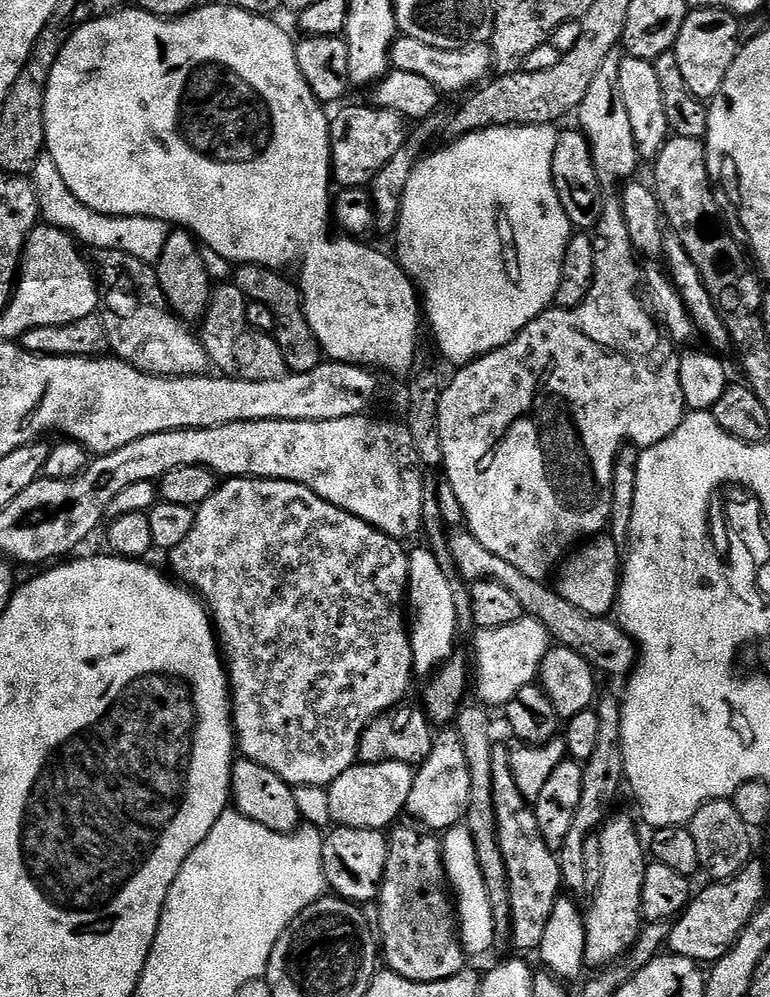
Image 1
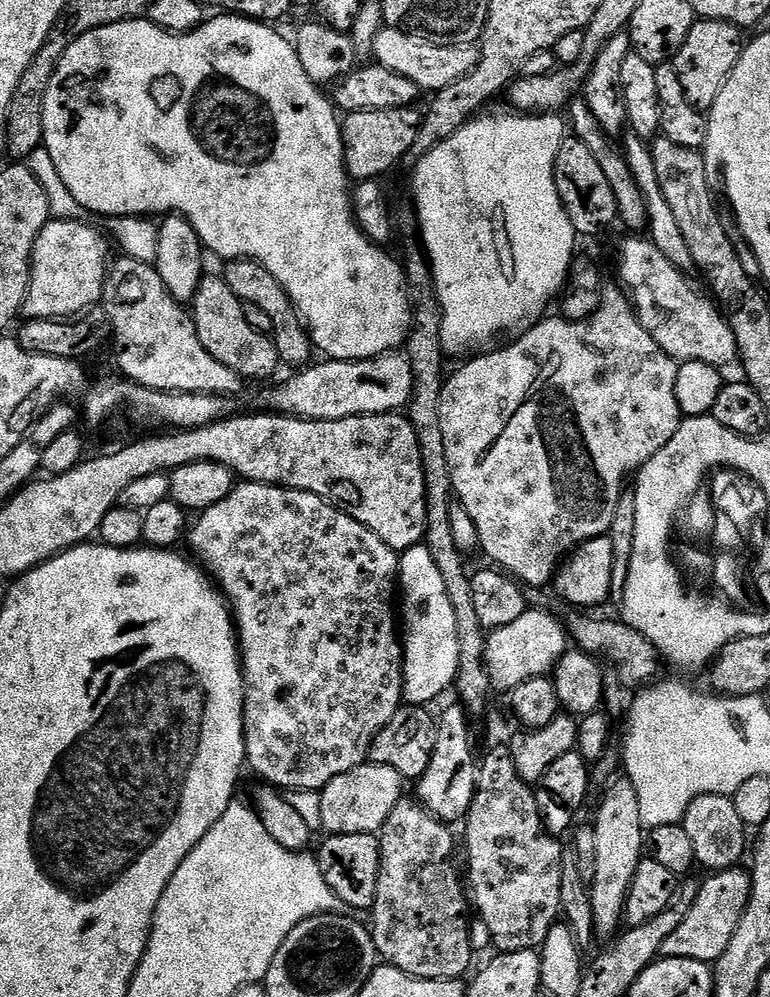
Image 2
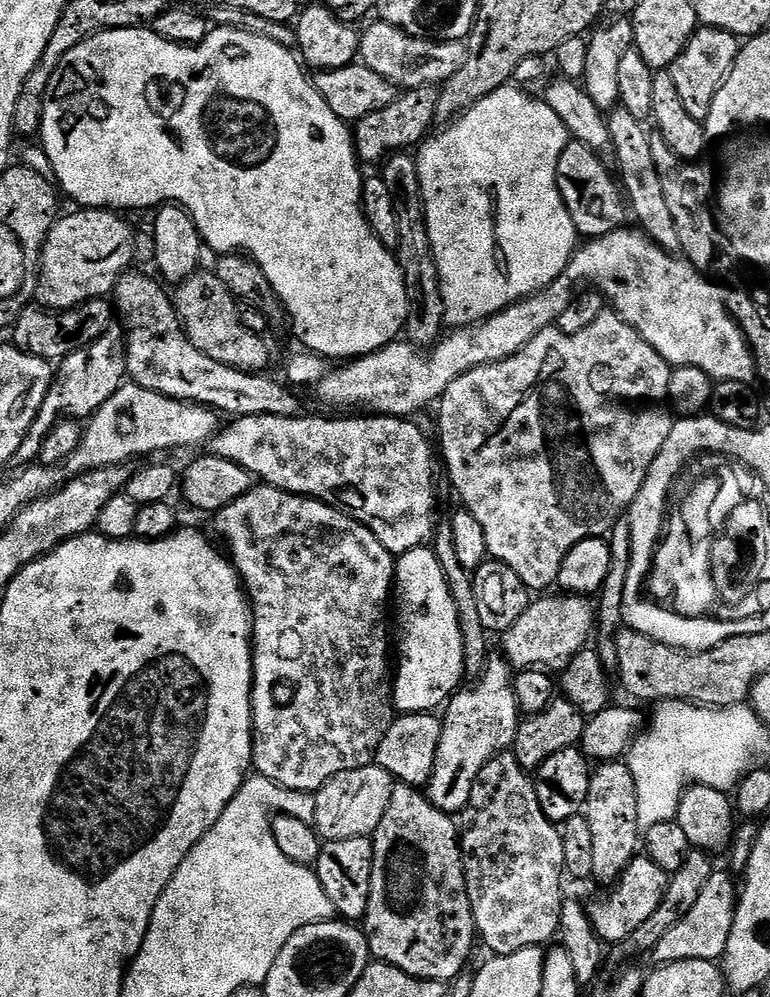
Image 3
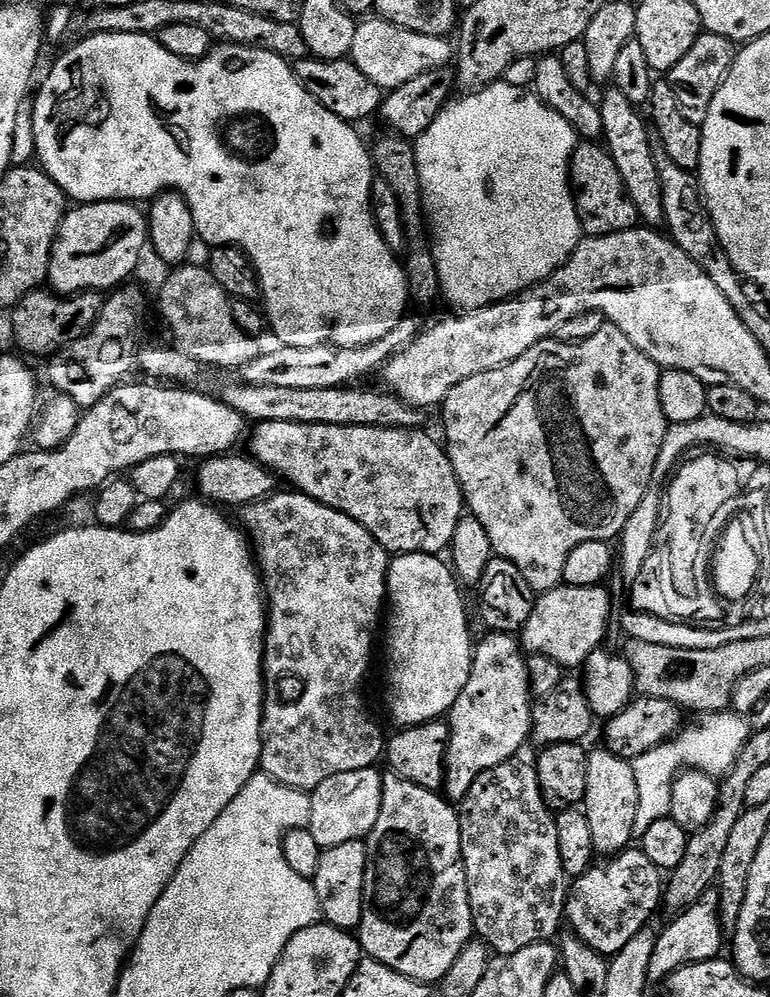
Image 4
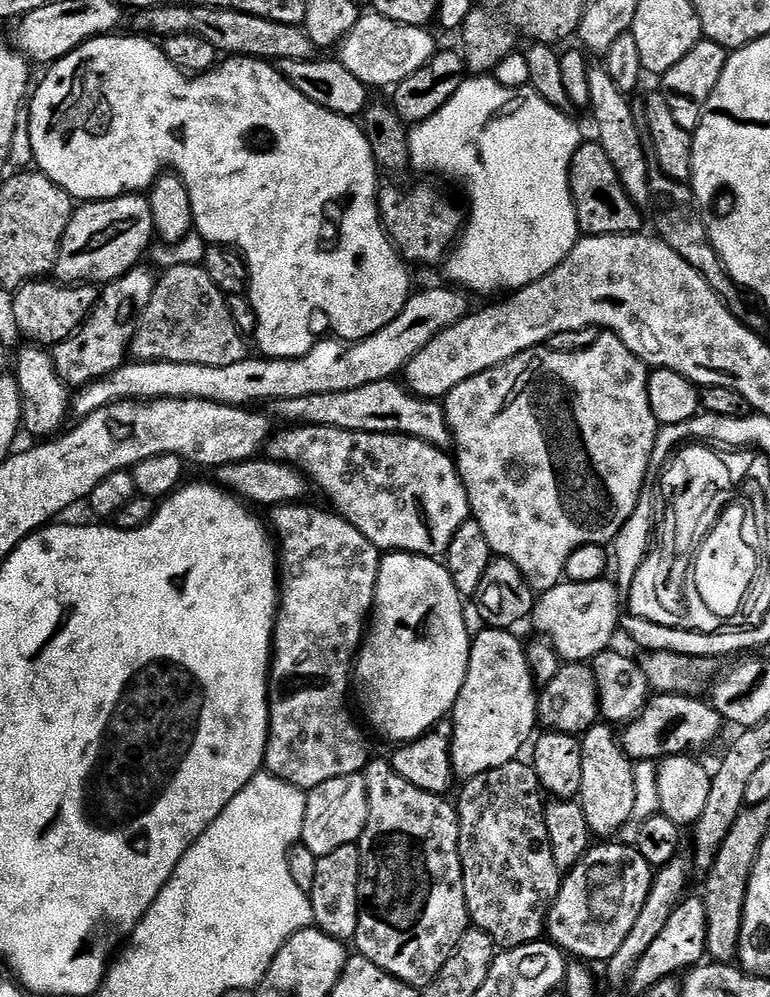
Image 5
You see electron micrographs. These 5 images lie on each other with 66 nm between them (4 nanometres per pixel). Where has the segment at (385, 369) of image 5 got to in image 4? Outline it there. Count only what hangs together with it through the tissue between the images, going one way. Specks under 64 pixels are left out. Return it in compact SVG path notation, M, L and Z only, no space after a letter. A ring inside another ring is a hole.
M408 314L398 322L398 326L394 326L394 330L390 330L390 334L386 334L386 338L378 338L378 342L370 342L366 346L339 348L337 344L329 343L301 348L276 346L273 352L261 351L258 359L242 369L243 383L254 388L281 388L282 390L352 386L363 381L360 379L370 375L371 372L379 373L390 357L411 344L417 335L416 320L412 314Z

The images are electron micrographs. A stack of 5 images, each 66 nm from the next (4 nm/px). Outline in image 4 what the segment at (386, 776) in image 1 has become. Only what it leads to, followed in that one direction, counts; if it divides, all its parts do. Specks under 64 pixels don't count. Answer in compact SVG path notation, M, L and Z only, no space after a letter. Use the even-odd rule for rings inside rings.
M375 767L366 770L350 770L346 774L334 774L334 778L326 778L310 793L308 805L308 826L310 834L314 834L314 842L323 850L342 846L342 842L364 840L370 830L374 830L374 822L378 822L378 810L382 810L382 786L384 776L376 773Z

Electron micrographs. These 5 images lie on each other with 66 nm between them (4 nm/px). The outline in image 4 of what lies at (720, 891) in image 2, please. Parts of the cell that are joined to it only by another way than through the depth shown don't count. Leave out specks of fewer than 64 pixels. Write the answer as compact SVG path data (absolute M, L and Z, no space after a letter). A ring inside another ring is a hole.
M709 890L694 902L694 906L685 908L679 916L669 919L657 935L654 954L650 958L650 970L648 971L649 981L667 981L682 966L690 966L698 962L715 960L721 955L720 947L724 944L726 929L720 922L720 893Z

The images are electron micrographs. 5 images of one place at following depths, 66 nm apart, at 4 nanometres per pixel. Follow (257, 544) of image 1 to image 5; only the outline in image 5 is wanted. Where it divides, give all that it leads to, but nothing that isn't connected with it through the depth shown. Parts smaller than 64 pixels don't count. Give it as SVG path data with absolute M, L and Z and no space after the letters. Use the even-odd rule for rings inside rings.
M301 502L298 504L280 504L277 508L271 509L270 516L272 516L272 524L270 520L270 528L274 533L275 539L278 541L278 611L276 613L276 630L274 633L274 639L272 641L272 659L270 661L270 679L268 681L268 745L264 751L264 762L267 771L272 775L282 778L286 782L290 782L296 788L302 788L305 790L311 790L322 786L322 782L330 782L334 778L342 778L343 776L354 776L363 773L364 769L368 767L370 763L370 755L368 756L368 740L364 737L365 729L359 728L356 725L356 720L352 717L352 712L348 709L348 688L350 692L350 685L354 680L354 661L357 652L360 650L361 644L364 642L364 633L366 631L366 625L369 623L372 614L372 604L376 601L376 587L378 586L378 570L380 569L380 561L382 559L381 549L374 547L366 538L366 534L362 534L362 530L358 530L349 520L344 520L340 516L337 516L335 511L327 510L323 512L320 508L307 508L307 503Z

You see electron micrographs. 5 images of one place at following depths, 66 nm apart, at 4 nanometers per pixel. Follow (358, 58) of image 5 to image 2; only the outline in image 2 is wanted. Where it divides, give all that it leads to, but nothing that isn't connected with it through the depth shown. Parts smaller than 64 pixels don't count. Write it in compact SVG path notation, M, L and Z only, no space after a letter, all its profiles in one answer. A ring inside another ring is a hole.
M385 26L374 38L371 55L375 63L382 65L386 70L394 70L394 74L410 78L410 82L414 82L425 93L435 94L470 74L478 62L480 50L476 44L426 42L426 38L414 38L414 34L406 34L397 28Z

